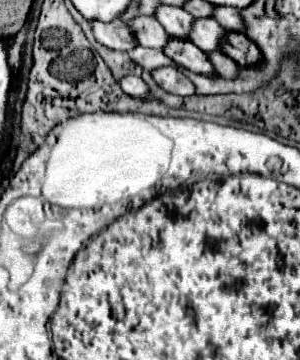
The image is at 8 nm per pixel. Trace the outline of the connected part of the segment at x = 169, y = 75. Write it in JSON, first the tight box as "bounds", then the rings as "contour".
{"bounds":[151,67,195,95],"contour":[[[177,67],[153,69],[151,71],[151,77],[153,77],[153,81],[159,87],[163,87],[169,93],[175,93],[175,95],[191,95],[191,93],[195,93],[193,83]]]}

